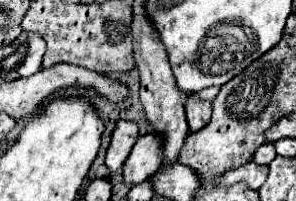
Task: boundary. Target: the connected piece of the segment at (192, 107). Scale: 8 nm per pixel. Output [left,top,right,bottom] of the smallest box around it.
[186,99,210,133]

